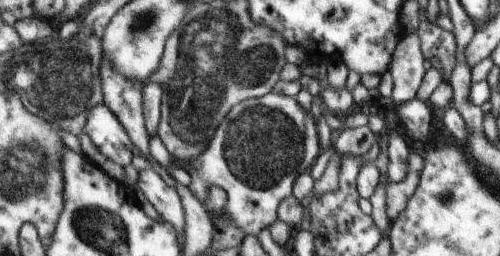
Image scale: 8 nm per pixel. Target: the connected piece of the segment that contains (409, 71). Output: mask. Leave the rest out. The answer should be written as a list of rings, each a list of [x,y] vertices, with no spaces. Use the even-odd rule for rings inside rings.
[[[418,32],[407,34],[396,46],[389,68],[394,84],[390,100],[396,107],[415,98],[426,72],[424,59]]]

